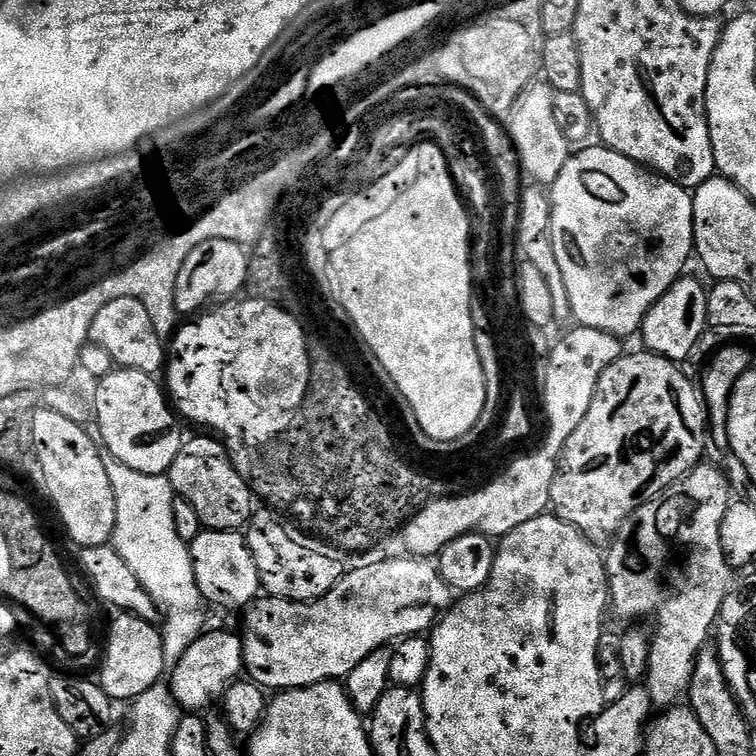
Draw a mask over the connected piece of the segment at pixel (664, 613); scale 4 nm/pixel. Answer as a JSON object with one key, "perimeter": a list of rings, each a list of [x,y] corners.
{"perimeter":[[[701,462],[656,499],[635,508],[616,531],[610,544],[612,549],[606,552],[608,590],[614,612],[624,620],[632,620],[628,622],[636,622],[639,616],[656,619],[656,633],[653,631],[650,636],[652,649],[646,677],[653,705],[675,705],[679,701],[676,699],[689,691],[696,657],[705,651],[704,643],[713,635],[720,607],[728,597],[728,579],[734,572],[722,550],[722,518],[726,518],[729,503],[727,478],[708,462]]]}

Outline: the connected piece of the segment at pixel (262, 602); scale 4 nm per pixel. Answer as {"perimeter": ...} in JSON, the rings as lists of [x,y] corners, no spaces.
{"perimeter":[[[403,554],[404,556],[396,556],[393,560],[376,560],[373,564],[364,564],[361,568],[345,571],[340,581],[328,591],[325,596],[317,600],[283,600],[277,596],[265,595],[263,598],[257,598],[243,609],[244,615],[244,672],[247,679],[252,681],[264,690],[276,688],[272,690],[291,690],[294,688],[309,688],[315,684],[325,682],[343,681],[354,670],[354,666],[358,666],[358,662],[362,662],[362,658],[366,658],[370,654],[374,654],[374,650],[379,648],[387,648],[393,642],[399,642],[410,636],[419,636],[427,633],[429,629],[435,625],[441,615],[448,611],[454,603],[454,593],[452,589],[446,586],[446,582],[440,577],[440,569],[431,559],[423,556],[414,556],[411,554]]]}

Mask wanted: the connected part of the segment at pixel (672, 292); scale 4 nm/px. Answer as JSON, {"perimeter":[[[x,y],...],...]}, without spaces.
{"perimeter":[[[681,278],[668,289],[666,294],[662,294],[662,298],[658,298],[658,302],[654,302],[652,308],[649,308],[639,335],[644,336],[643,347],[647,351],[665,356],[673,362],[681,362],[687,359],[701,343],[701,336],[707,328],[708,294],[705,285],[700,285],[696,280]]]}

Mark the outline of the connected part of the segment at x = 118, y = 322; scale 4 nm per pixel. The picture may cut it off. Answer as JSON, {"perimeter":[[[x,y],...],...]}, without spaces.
{"perimeter":[[[114,298],[94,318],[88,335],[91,343],[102,346],[106,354],[110,354],[116,368],[138,370],[147,376],[156,376],[166,364],[166,344],[154,330],[142,302],[134,298]]]}

